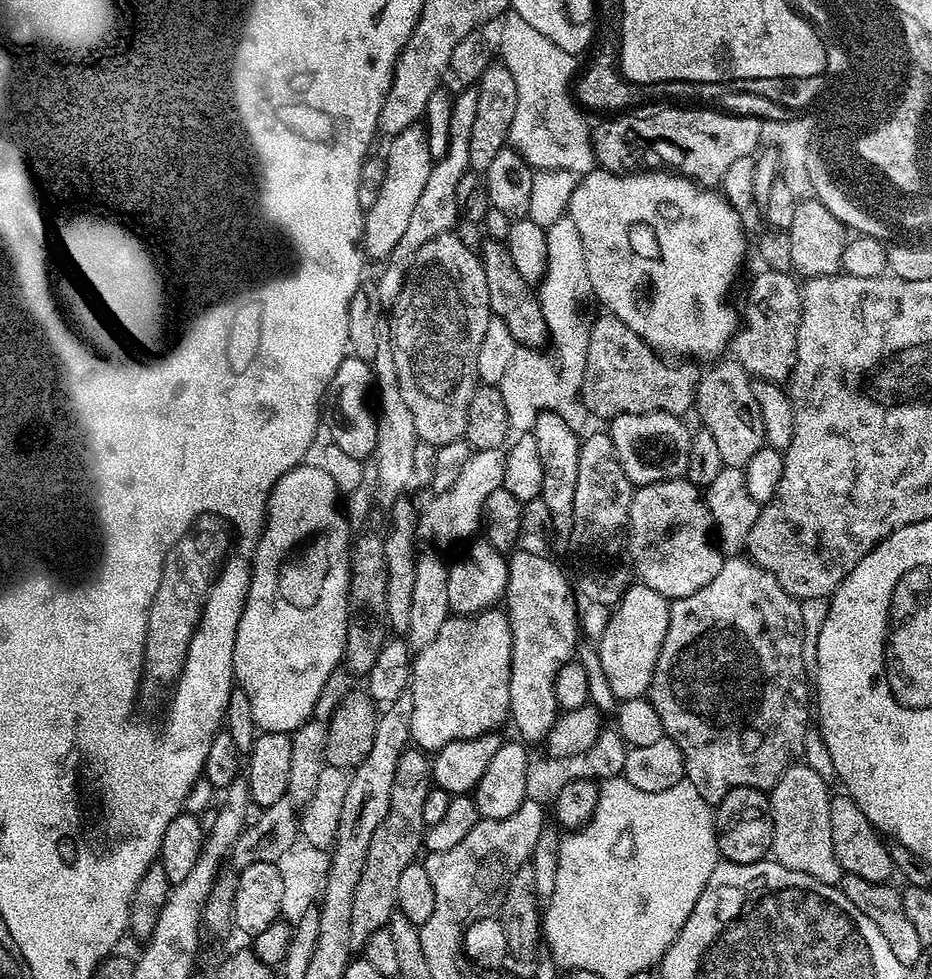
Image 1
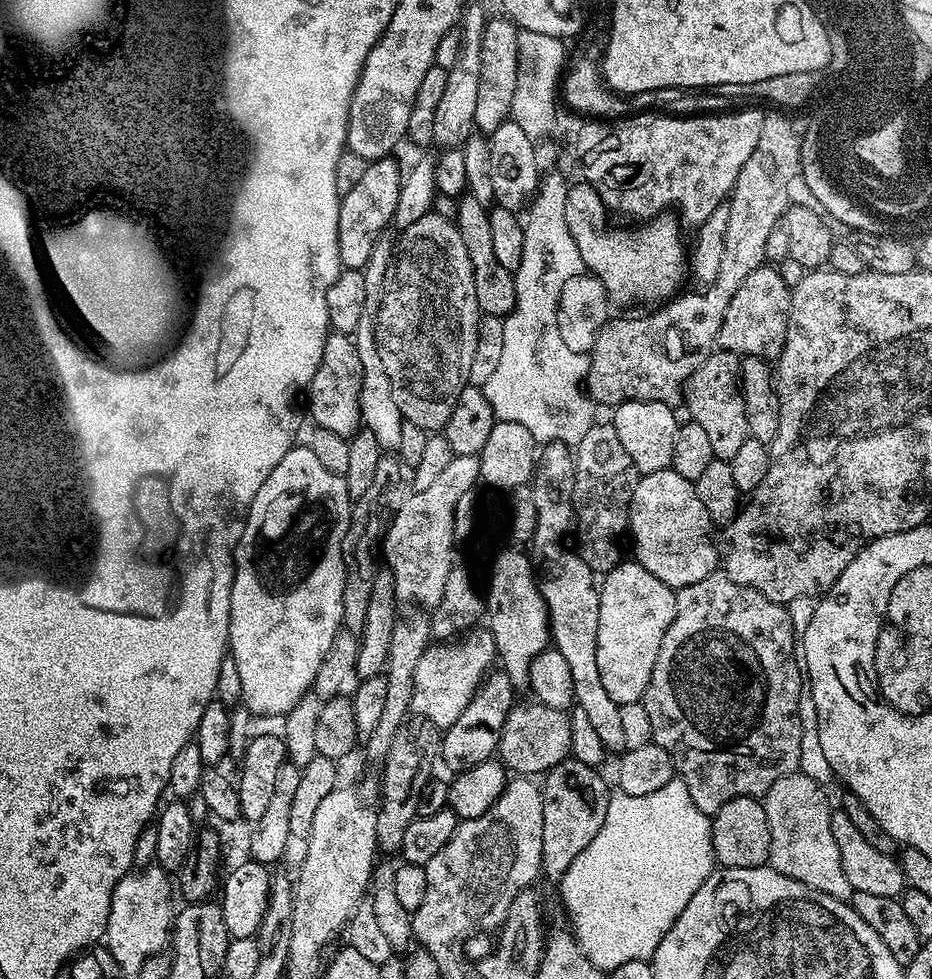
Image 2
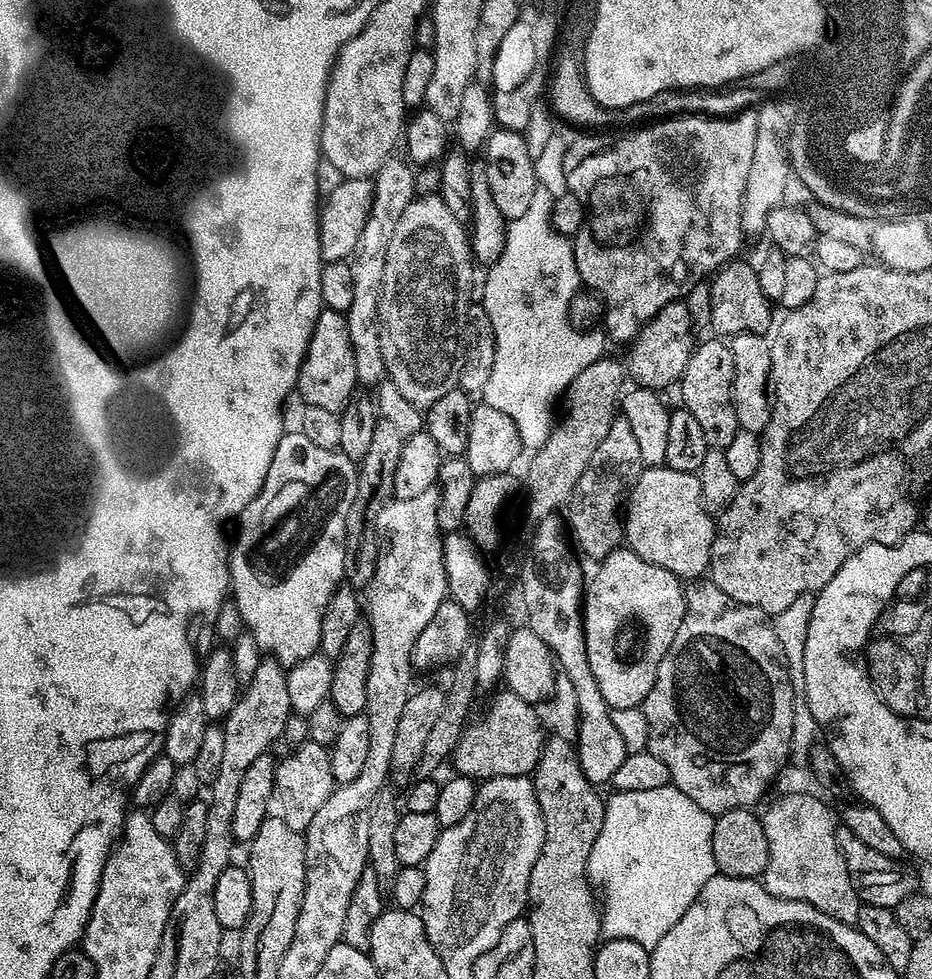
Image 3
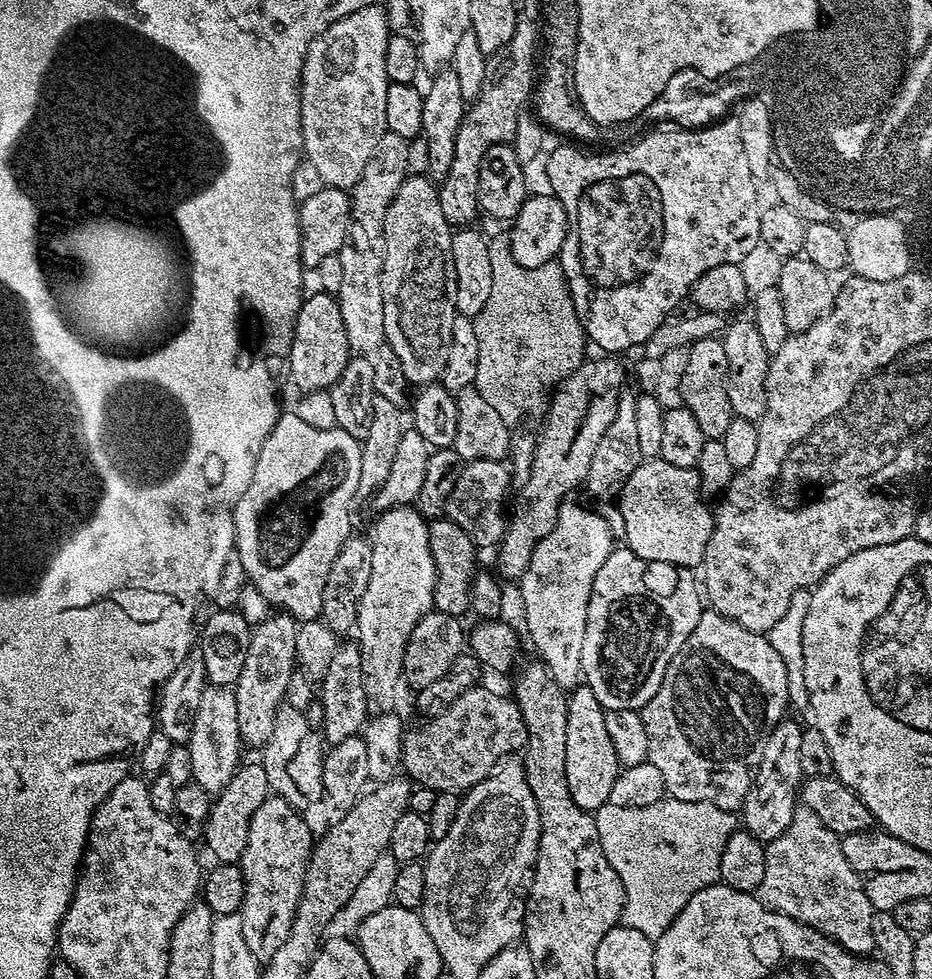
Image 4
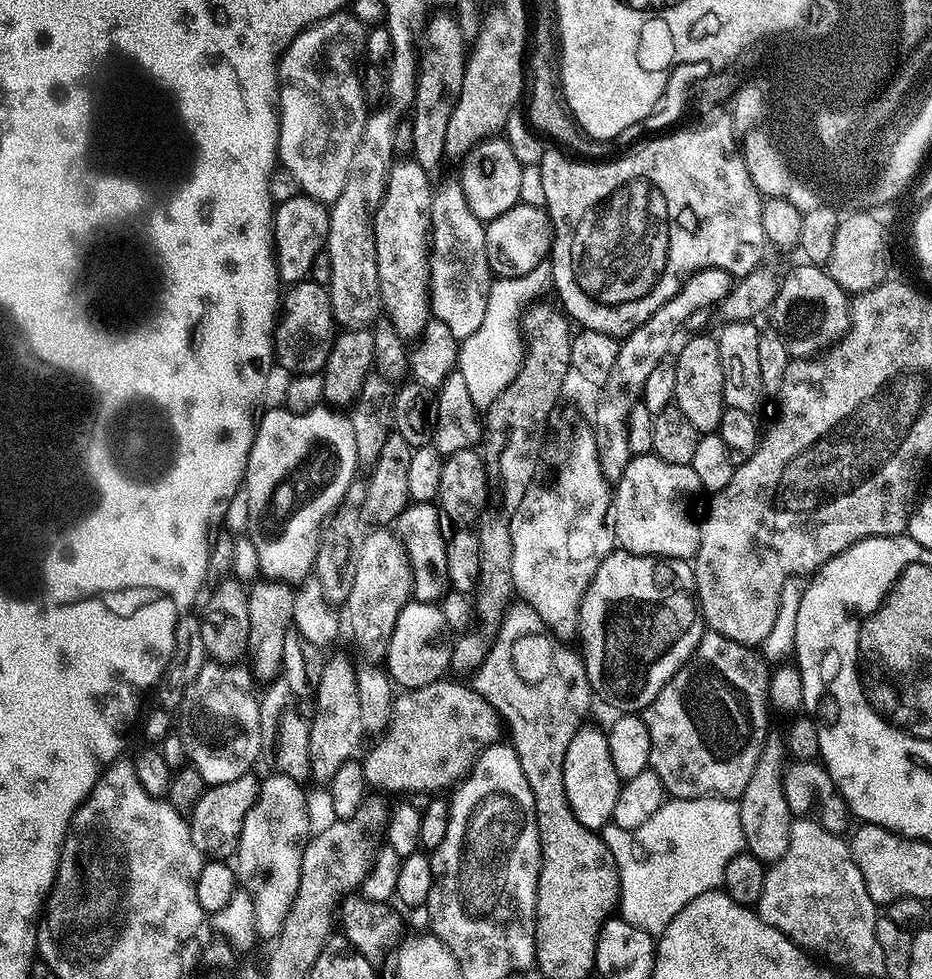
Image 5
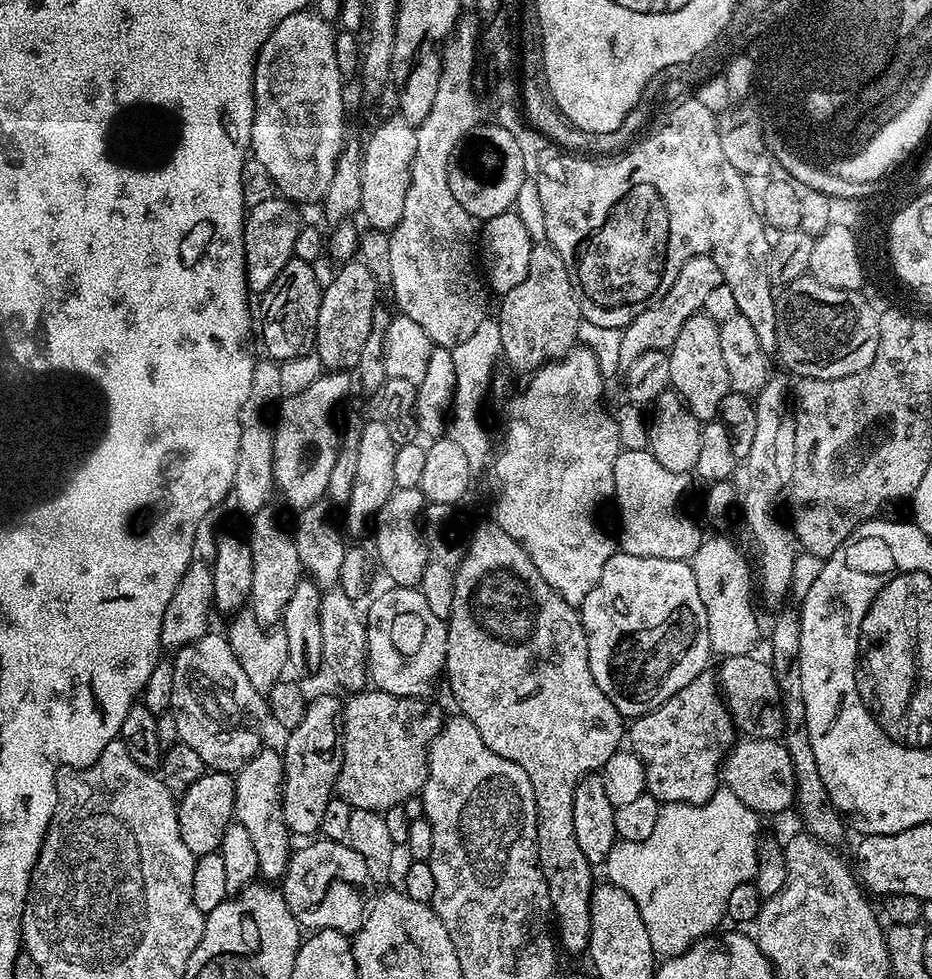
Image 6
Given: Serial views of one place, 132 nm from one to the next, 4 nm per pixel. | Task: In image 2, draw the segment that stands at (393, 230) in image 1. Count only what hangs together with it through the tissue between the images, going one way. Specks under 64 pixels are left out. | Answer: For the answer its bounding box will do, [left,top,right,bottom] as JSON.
[338,158,404,269]

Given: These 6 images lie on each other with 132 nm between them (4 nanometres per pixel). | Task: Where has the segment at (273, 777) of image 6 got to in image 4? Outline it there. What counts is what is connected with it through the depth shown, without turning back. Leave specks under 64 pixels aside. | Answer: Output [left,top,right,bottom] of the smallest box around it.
[239,795,314,962]

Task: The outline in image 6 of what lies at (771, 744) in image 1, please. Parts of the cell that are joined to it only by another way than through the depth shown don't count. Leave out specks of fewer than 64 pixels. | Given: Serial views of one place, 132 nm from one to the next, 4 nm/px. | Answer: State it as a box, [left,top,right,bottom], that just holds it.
[627,670,738,805]

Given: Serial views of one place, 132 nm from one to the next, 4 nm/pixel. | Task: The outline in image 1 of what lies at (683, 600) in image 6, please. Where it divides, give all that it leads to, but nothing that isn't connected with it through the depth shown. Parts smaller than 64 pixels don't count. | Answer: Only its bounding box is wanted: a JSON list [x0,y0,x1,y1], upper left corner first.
[598,582,670,701]

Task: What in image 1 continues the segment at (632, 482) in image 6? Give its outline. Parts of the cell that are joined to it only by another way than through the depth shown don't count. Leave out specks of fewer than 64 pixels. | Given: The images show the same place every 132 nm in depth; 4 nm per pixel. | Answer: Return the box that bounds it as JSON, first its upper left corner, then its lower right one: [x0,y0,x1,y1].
[626,478,725,602]

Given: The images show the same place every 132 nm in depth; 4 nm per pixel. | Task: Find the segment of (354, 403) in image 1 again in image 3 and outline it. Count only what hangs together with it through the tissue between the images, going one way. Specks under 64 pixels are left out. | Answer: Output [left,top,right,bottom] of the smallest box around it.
[295,308,358,412]

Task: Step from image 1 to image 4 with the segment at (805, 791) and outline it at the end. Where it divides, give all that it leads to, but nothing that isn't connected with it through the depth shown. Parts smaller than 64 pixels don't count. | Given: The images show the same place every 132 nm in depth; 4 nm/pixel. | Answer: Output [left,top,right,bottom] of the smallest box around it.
[759,806,874,956]

